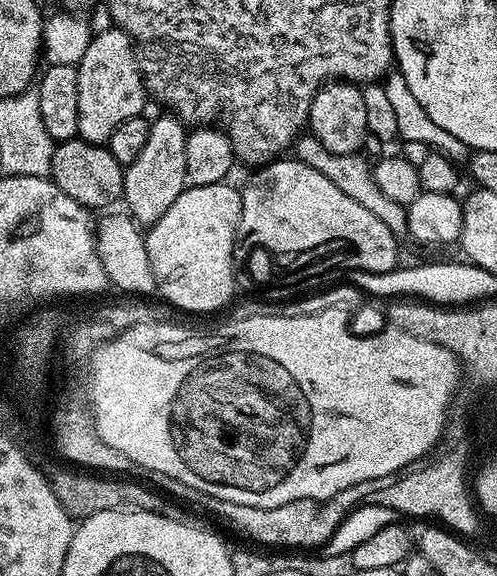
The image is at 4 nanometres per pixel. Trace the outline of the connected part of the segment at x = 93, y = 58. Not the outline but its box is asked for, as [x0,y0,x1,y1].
[77,29,145,145]

